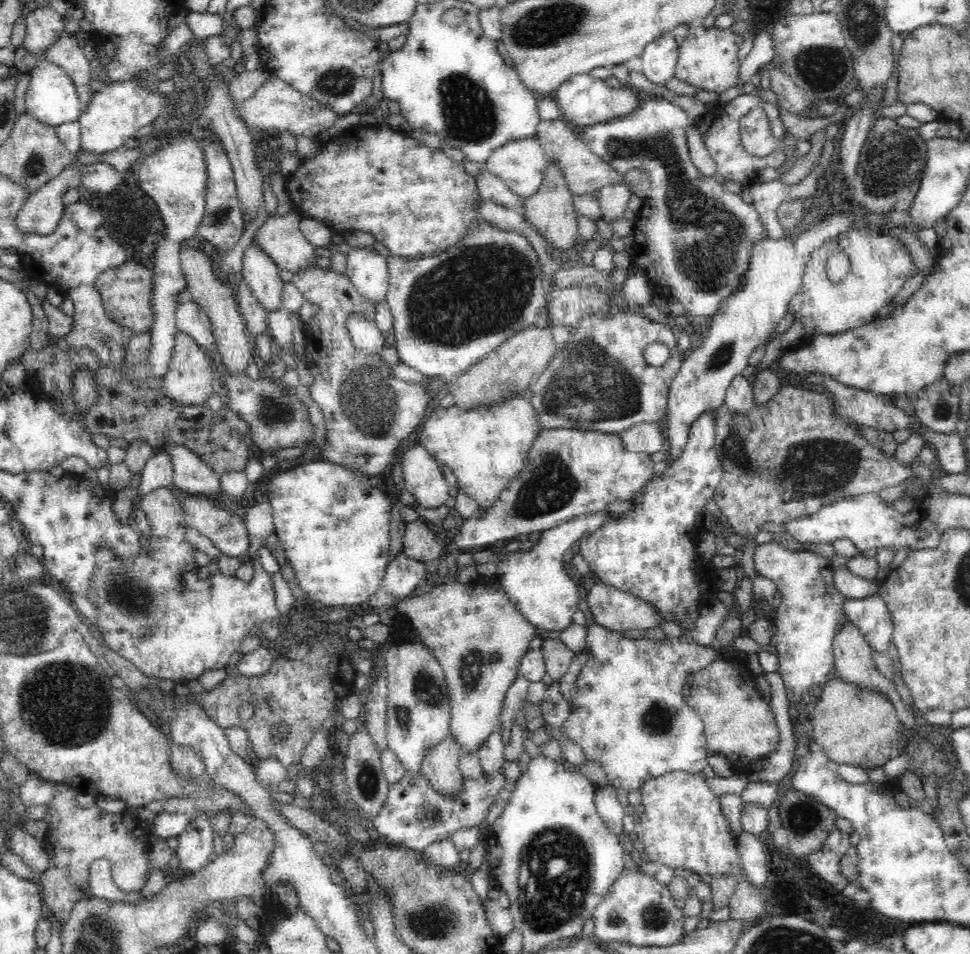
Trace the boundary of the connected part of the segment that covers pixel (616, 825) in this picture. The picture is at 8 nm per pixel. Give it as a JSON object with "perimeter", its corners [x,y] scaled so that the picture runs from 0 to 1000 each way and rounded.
{"perimeter":[[[624,822],[616,824],[612,832],[612,841],[618,855],[624,866],[633,875],[643,873],[642,858],[644,855],[643,845],[635,835],[636,829]]]}

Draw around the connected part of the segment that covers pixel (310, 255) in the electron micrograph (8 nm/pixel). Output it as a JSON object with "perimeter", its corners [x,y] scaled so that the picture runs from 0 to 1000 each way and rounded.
{"perimeter":[[[297,221],[292,227],[278,227],[266,239],[264,257],[286,277],[288,283],[303,286],[316,278],[326,279],[326,264],[309,244],[310,227]]]}

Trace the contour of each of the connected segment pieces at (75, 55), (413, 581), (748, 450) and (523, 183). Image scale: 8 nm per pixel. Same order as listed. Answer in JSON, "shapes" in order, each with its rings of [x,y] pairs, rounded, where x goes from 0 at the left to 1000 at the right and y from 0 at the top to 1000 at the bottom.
{"shapes":[[[[66,34],[62,42],[54,50],[49,50],[47,56],[49,56],[49,63],[64,70],[78,89],[81,101],[81,119],[88,118],[95,109],[97,99],[91,49],[85,49],[76,36]]],[[[412,578],[399,593],[390,618],[380,627],[381,634],[392,640],[394,637],[408,637],[408,634],[423,623],[440,601],[439,589],[421,585]]],[[[806,405],[802,407],[800,413],[797,417],[794,417],[792,421],[788,423],[777,423],[769,434],[764,434],[764,432],[753,432],[752,428],[742,428],[742,430],[736,430],[736,441],[735,449],[737,451],[737,471],[739,472],[740,478],[743,481],[745,499],[743,505],[741,506],[740,512],[736,517],[734,522],[735,526],[746,539],[748,547],[753,549],[753,553],[758,558],[758,560],[764,560],[764,562],[769,562],[771,564],[771,569],[765,571],[766,583],[764,585],[764,591],[767,599],[767,602],[772,604],[775,608],[779,604],[779,597],[776,589],[777,577],[781,570],[777,567],[777,562],[779,558],[784,556],[784,549],[787,547],[798,547],[798,549],[806,549],[814,543],[823,543],[824,540],[835,540],[839,539],[841,536],[845,535],[847,530],[852,530],[858,526],[862,526],[865,522],[876,522],[887,518],[901,518],[906,517],[912,512],[923,510],[930,505],[942,501],[942,506],[938,508],[937,516],[940,516],[941,523],[944,524],[945,514],[947,513],[948,503],[946,499],[941,495],[940,492],[932,490],[927,482],[924,482],[922,477],[915,478],[911,476],[908,471],[905,471],[882,452],[882,450],[873,447],[870,442],[867,441],[865,437],[862,437],[857,422],[855,419],[847,413],[841,413],[841,411],[835,411],[835,409],[826,407],[824,405]]],[[[553,145],[526,148],[515,156],[511,156],[500,170],[503,180],[516,187],[531,204],[541,209],[555,201],[565,171],[565,167],[563,167]]]]}

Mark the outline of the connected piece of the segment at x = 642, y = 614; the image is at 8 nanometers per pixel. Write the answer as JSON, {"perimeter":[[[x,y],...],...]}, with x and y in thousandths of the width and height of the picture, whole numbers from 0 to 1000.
{"perimeter":[[[615,608],[606,616],[604,629],[614,653],[639,664],[663,664],[687,651],[666,630],[623,609]]]}

